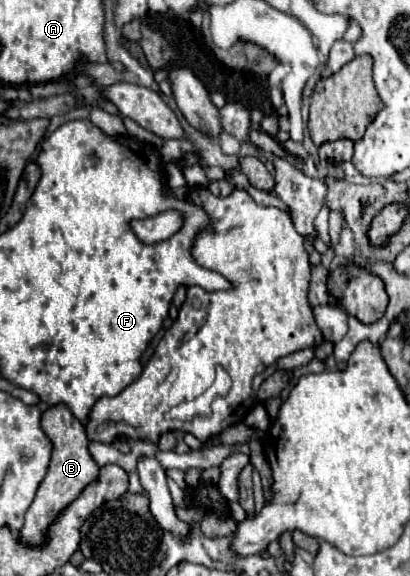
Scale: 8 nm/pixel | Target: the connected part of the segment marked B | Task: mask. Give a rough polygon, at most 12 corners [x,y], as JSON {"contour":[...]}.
{"contour":[[65,405],[41,427],[47,475],[19,539],[43,543],[55,517],[99,475],[85,427]]}

